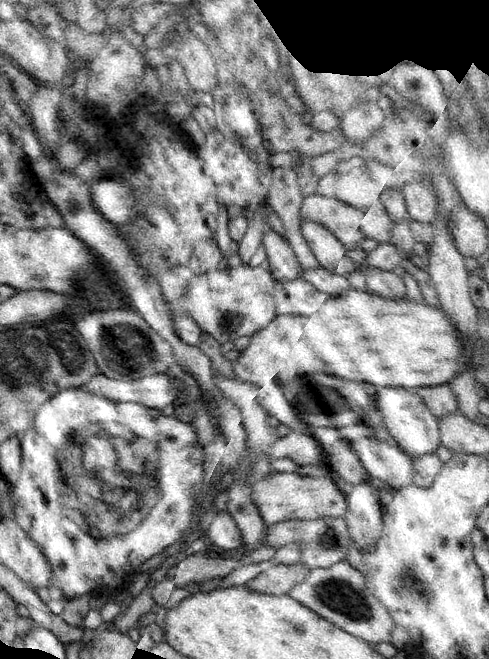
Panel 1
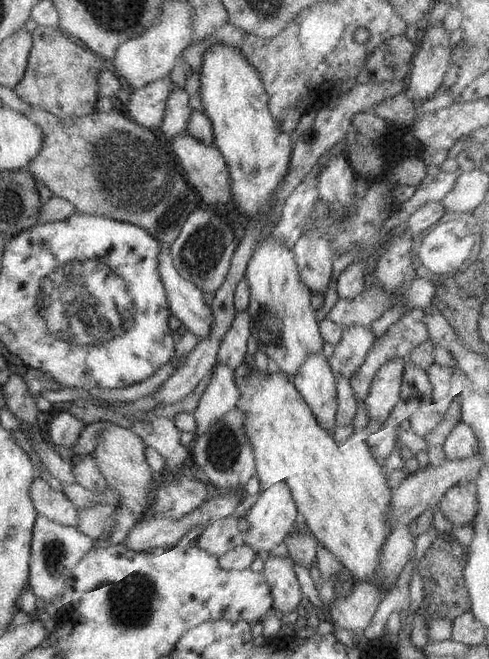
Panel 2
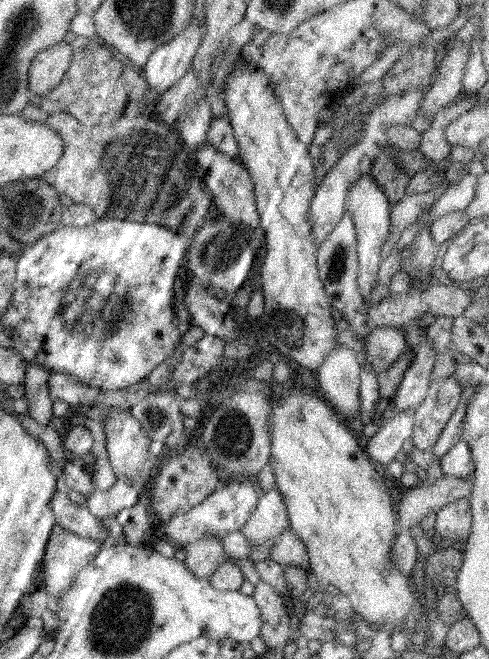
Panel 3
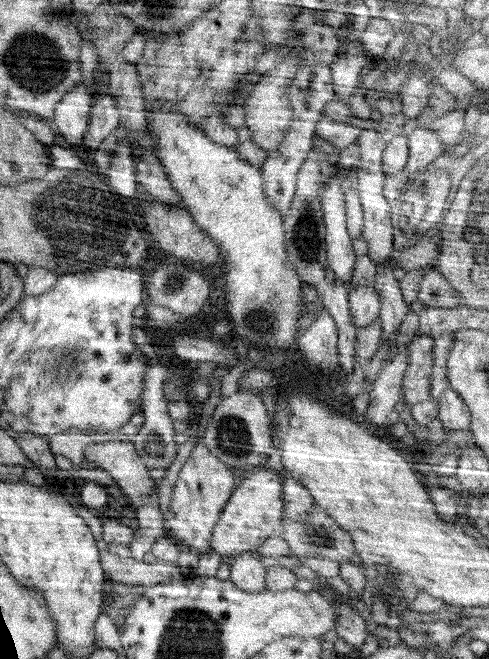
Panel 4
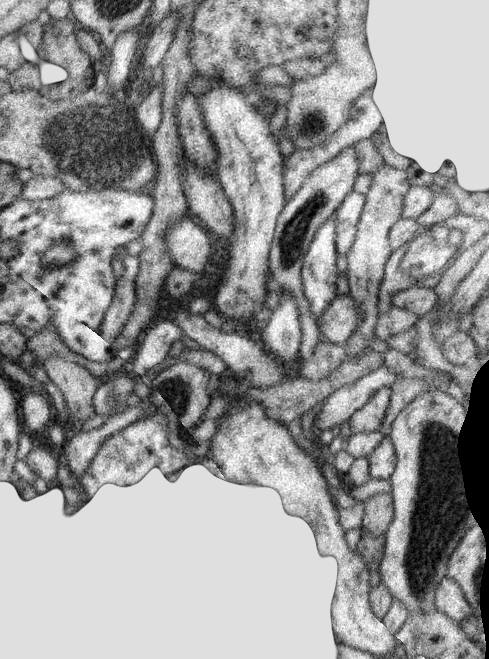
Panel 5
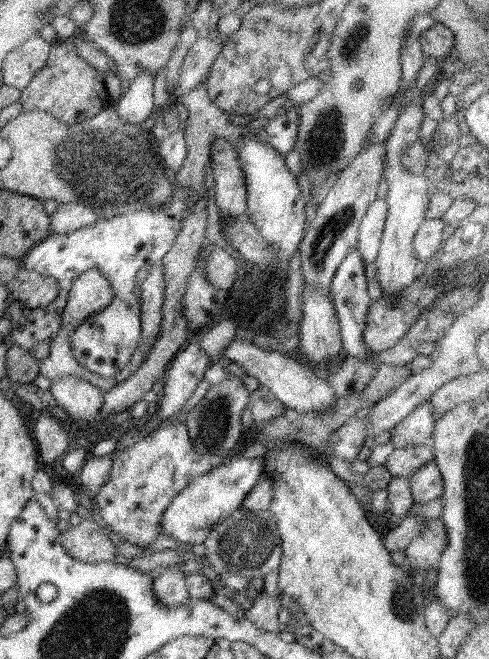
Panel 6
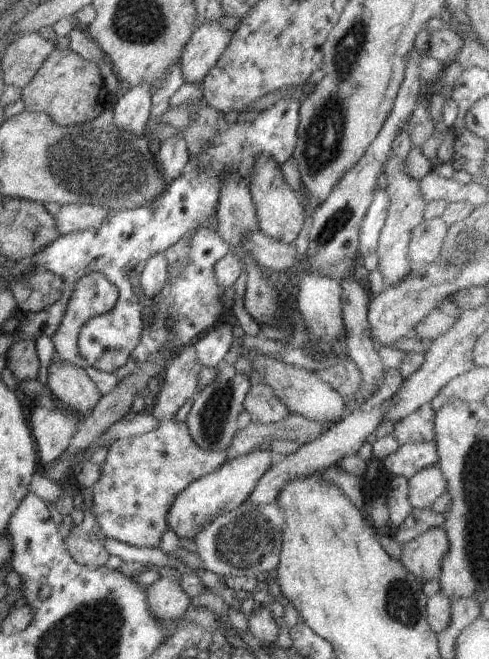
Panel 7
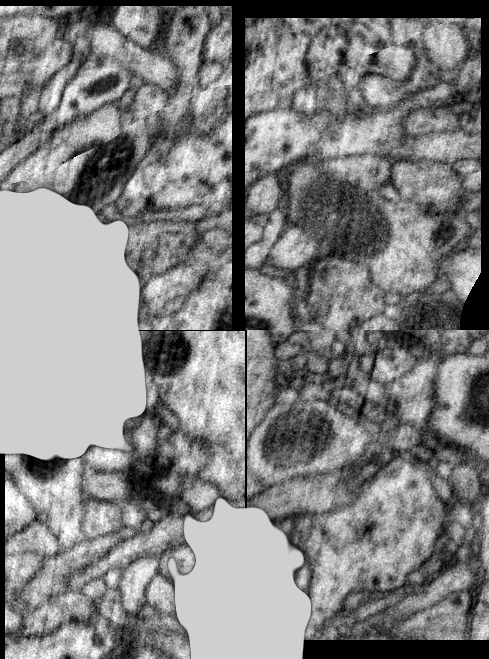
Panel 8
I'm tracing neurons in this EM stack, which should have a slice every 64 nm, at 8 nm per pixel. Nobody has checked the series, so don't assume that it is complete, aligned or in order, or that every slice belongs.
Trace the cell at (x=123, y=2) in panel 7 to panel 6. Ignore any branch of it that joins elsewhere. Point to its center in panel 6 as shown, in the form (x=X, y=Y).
(x=138, y=12)

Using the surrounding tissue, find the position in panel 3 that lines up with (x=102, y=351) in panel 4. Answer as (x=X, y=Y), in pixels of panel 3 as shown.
(x=130, y=302)

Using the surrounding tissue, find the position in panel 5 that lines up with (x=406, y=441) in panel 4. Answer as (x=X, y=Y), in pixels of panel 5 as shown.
(x=336, y=463)

